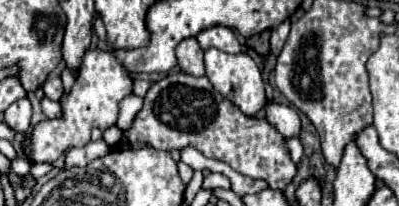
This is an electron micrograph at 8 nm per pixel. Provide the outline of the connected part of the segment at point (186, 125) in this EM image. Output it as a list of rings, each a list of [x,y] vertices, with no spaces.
[[[183,71],[169,73],[165,79],[153,83],[149,87],[149,91],[143,99],[141,111],[135,115],[131,127],[123,131],[123,137],[131,145],[141,143],[141,145],[149,145],[149,147],[163,149],[163,151],[173,151],[173,149],[183,151],[185,147],[195,147],[205,157],[223,161],[223,163],[231,165],[235,171],[239,171],[241,175],[267,181],[271,189],[285,189],[291,183],[291,179],[297,175],[297,165],[291,161],[285,137],[265,117],[243,115],[243,111],[239,111],[239,107],[235,107],[235,103],[231,103],[227,97],[223,97],[223,95],[219,95],[219,91],[215,91],[215,87],[211,85],[211,81],[207,77],[193,77]]]

